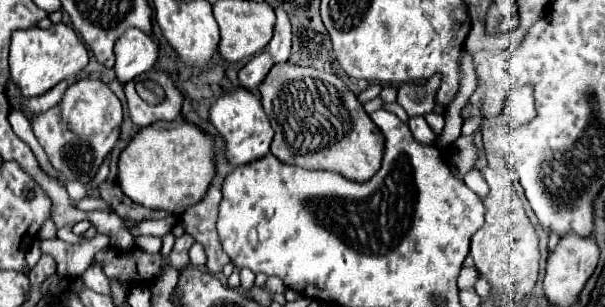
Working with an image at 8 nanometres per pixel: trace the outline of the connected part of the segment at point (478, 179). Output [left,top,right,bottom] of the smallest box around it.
[463,132,489,198]

